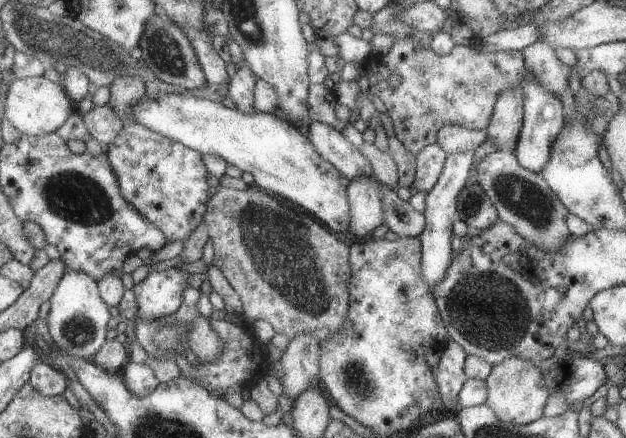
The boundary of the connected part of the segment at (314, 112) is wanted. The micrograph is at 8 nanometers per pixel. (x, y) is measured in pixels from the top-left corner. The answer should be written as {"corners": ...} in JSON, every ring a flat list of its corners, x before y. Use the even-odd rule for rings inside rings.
{"corners":[[310,83,307,92,307,110,310,121,318,121,334,128,338,132,346,126,347,122,339,120,334,115,334,106,337,98,333,90,325,88,322,83]]}

